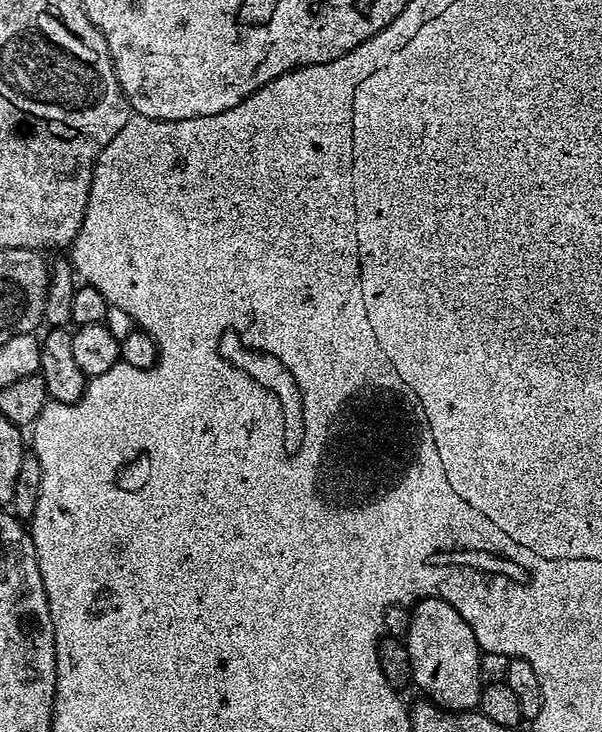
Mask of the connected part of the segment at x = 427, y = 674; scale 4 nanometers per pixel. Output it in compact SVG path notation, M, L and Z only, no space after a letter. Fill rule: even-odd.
M431 596L425 600L417 600L411 605L410 626L408 635L403 637L402 643L408 647L410 666L412 667L412 684L424 691L423 695L432 703L446 712L471 712L480 707L480 647L474 638L474 630L466 626L462 614L450 606L450 602Z

